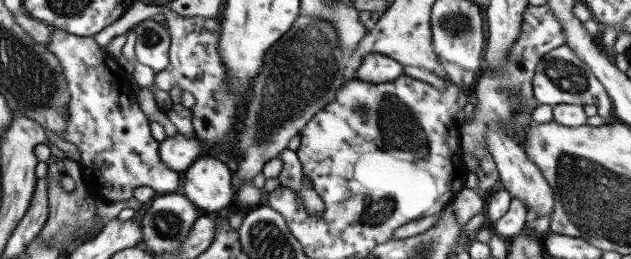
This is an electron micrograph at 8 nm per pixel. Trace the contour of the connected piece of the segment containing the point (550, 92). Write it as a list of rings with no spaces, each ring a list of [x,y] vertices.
[[[565,44],[551,49],[541,56],[534,69],[531,80],[532,95],[537,104],[559,105],[595,105],[596,113],[603,119],[603,124],[611,123],[612,103],[601,82],[591,70]]]

